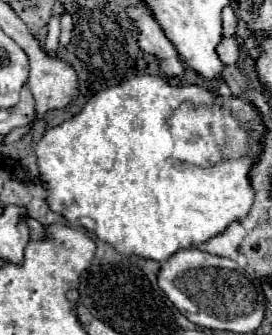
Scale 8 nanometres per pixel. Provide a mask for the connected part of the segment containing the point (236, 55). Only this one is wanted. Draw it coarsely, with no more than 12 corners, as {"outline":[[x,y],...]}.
{"outline":[[224,37],[216,49],[224,65],[240,59],[240,41]]}

